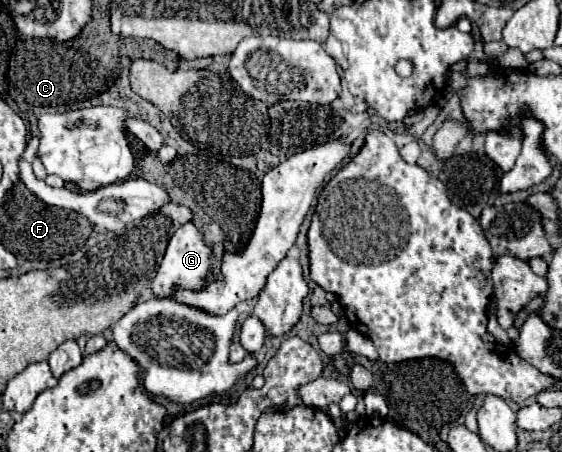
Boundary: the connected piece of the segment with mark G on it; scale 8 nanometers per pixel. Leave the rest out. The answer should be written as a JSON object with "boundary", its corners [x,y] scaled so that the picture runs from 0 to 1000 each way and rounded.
{"boundary":[[[335,489],[335,493],[320,498],[313,507],[313,515],[306,520],[306,529],[299,533],[292,573],[270,622],[270,648],[278,657],[292,662],[292,657],[310,653],[310,635],[335,639],[335,644],[356,644],[370,631],[374,608],[377,608],[377,546],[363,533],[359,511],[342,489]]]}

